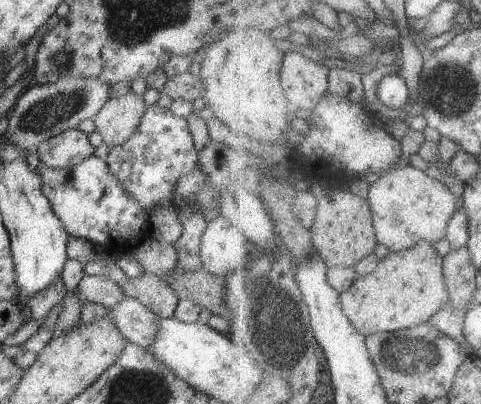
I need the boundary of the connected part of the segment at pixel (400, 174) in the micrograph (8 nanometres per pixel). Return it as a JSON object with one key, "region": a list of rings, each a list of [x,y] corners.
{"region":[[[412,164],[382,174],[381,177],[370,186],[369,197],[373,209],[375,210],[375,227],[378,234],[380,234],[380,242],[386,244],[388,248],[392,248],[394,252],[400,252],[400,250],[414,248],[422,241],[430,241],[436,244],[436,242],[444,240],[444,238],[448,236],[452,217],[460,207],[460,204],[462,204],[462,198],[463,197],[456,196],[456,194],[446,186],[444,181],[440,182],[440,180],[430,176],[428,172],[416,168],[416,166]]]}

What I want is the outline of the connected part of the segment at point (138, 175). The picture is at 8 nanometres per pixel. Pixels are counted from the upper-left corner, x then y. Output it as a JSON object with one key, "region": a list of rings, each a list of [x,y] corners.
{"region":[[[156,104],[147,105],[136,130],[126,142],[110,147],[105,161],[124,192],[152,214],[165,201],[178,204],[175,188],[179,178],[198,169],[199,161],[208,161],[200,154],[196,150],[188,121]]]}

